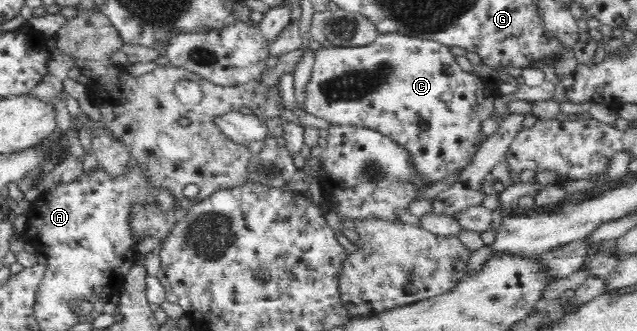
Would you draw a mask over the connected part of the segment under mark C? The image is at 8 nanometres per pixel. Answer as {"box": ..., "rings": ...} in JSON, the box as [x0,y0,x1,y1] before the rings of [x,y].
{"box":[302,33,499,184],"rings":[[[387,33],[379,34],[369,45],[320,47],[314,51],[314,58],[311,77],[304,87],[302,111],[333,126],[365,127],[398,141],[411,152],[417,170],[430,184],[459,174],[471,163],[482,143],[481,123],[491,117],[499,94],[474,72],[464,71],[451,47],[435,40]]]}

